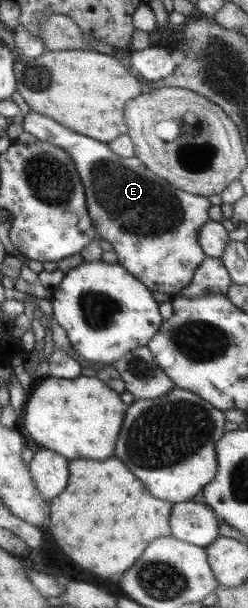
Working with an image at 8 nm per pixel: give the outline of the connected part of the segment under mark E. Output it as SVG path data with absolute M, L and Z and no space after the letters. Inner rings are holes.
M28 111L28 114L23 117L21 126L23 131L33 135L38 142L54 145L68 154L82 184L86 209L95 233L110 243L118 265L121 265L134 279L143 283L148 291L157 291L170 299L178 296L188 287L194 270L205 258L197 235L209 220L208 208L211 205L207 197L186 193L186 190L170 185L170 182L164 181L157 174L146 169L146 166L136 157L118 157L110 151L107 144L74 133L40 113Z

